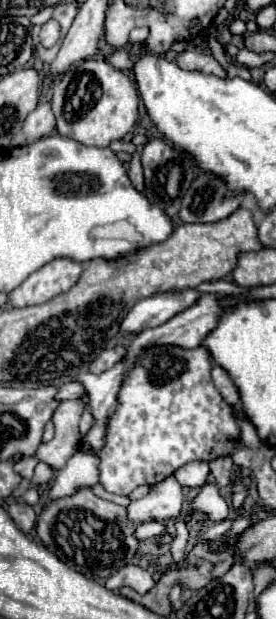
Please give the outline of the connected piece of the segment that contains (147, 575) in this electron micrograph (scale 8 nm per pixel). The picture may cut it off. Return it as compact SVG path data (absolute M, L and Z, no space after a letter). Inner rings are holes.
M126 565L106 579L106 589L118 591L120 587L134 587L138 593L146 593L154 587L154 571L140 565Z

